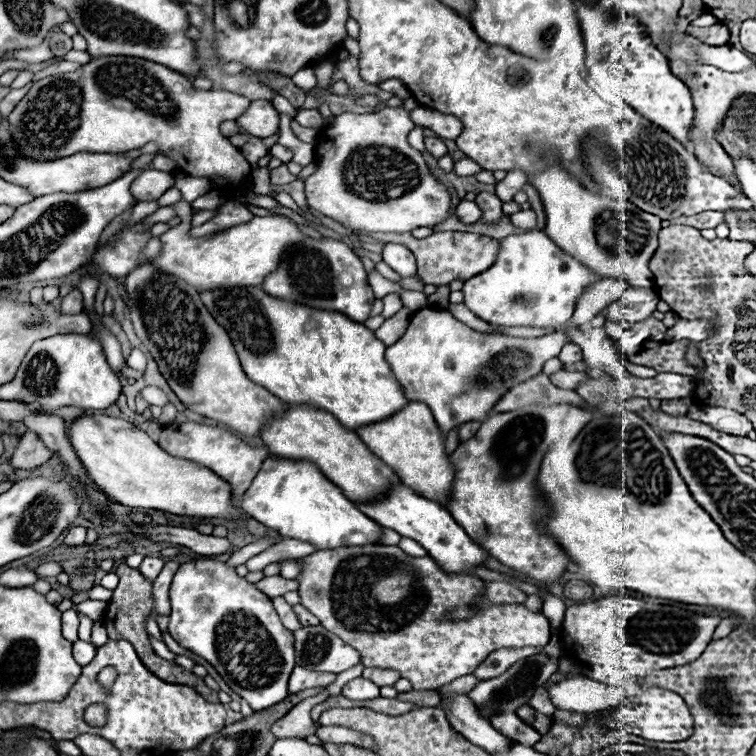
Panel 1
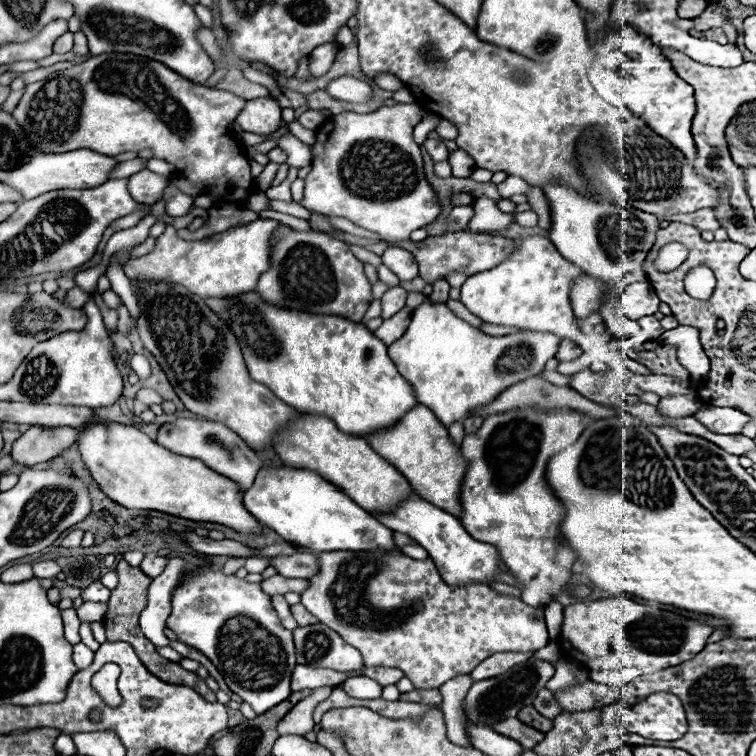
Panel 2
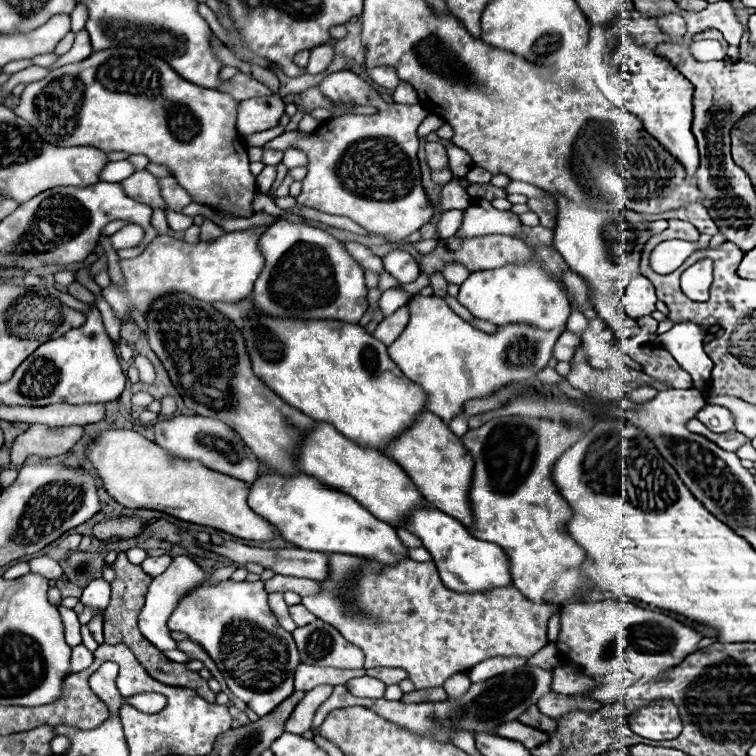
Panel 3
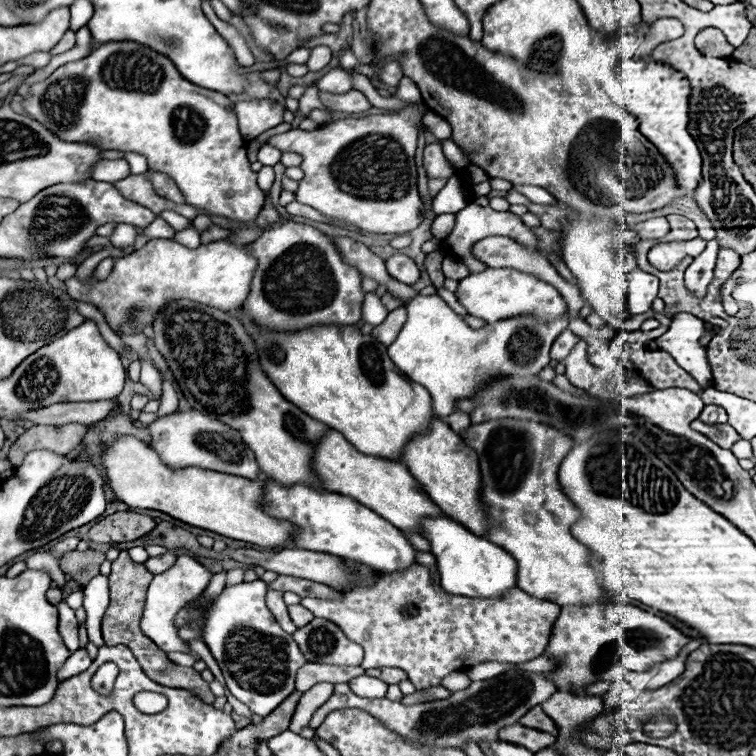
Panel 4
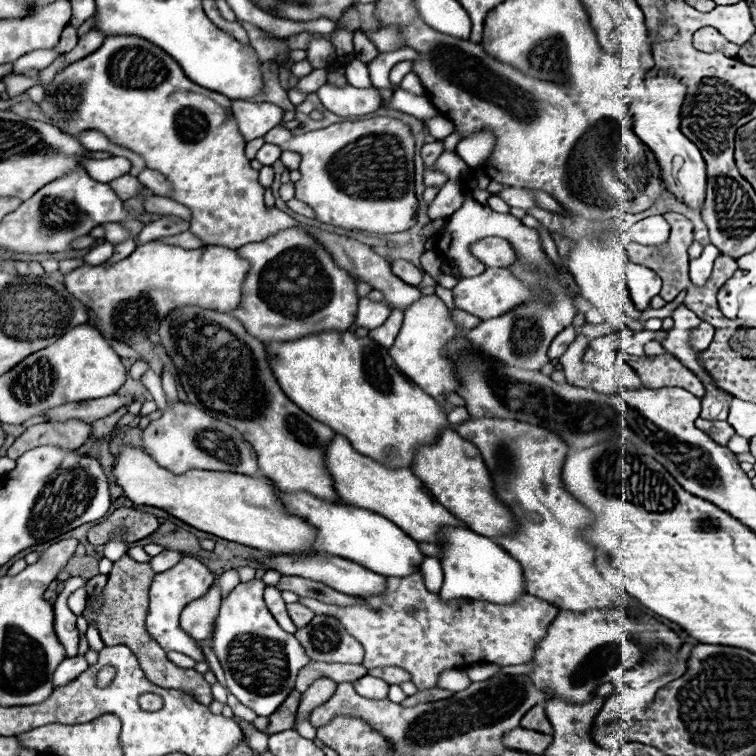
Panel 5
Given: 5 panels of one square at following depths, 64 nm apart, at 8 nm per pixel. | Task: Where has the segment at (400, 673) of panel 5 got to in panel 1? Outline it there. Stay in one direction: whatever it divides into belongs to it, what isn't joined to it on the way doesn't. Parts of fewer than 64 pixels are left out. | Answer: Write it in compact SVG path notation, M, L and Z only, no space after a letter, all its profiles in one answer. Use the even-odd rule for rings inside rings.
M364 668L362 678L372 680L378 686L392 686L396 680L400 680L400 674L396 670L384 670L384 668Z

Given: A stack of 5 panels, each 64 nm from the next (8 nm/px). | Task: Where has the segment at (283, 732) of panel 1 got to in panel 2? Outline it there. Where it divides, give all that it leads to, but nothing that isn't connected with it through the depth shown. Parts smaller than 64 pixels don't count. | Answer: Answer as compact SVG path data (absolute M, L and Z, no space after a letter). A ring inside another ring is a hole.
M322 686L322 688L316 688L312 696L300 700L276 726L278 734L280 736L286 736L286 734L296 734L296 736L304 736L308 732L314 730L314 720L312 720L312 710L324 702L324 698L328 698L328 694L332 692L330 686Z

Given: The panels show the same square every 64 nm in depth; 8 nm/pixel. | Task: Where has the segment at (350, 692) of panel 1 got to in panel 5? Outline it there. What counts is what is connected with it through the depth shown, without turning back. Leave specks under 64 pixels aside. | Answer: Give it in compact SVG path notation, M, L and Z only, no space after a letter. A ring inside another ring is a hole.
M366 674L364 678L352 682L352 684L354 684L354 690L356 690L360 696L364 696L364 698L382 700L382 698L386 698L386 694L388 694L388 684L386 684L384 680L380 680L380 678L374 678L374 676L368 676L368 674Z

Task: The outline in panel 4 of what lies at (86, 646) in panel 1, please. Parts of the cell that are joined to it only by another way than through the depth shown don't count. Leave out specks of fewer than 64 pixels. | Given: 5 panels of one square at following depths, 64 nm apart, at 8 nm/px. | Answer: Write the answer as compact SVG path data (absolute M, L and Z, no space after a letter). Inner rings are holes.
M78 648L78 650L76 650L76 652L66 660L66 664L58 670L58 680L62 682L64 678L76 676L76 674L84 672L90 664L92 664L92 660L90 660L90 656L88 656L86 648Z

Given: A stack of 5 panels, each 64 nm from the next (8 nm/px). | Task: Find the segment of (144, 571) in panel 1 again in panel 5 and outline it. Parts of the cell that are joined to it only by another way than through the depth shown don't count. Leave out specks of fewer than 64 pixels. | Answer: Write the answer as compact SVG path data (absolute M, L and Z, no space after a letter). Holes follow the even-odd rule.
M164 550L162 554L158 554L158 556L154 556L154 558L150 560L150 566L152 566L152 570L154 570L154 572L164 572L164 570L172 568L174 564L178 564L178 562L180 562L180 558L182 558L182 554L180 554L180 552Z

